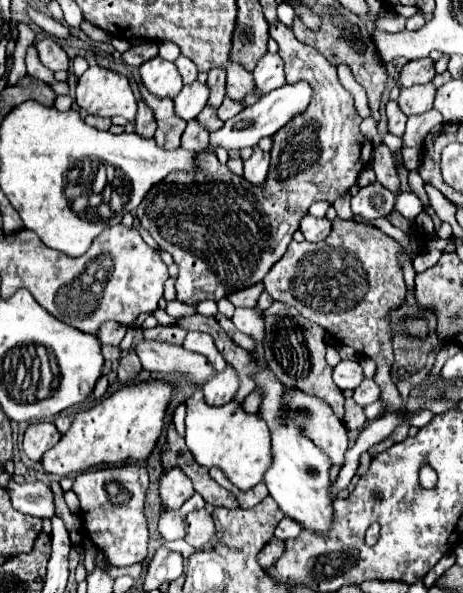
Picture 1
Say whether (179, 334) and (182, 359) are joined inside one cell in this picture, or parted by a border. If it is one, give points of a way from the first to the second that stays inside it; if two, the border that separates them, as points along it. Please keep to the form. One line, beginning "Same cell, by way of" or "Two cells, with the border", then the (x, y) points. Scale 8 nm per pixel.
Two cells, with the border (144, 339), (149, 341), (157, 340), (160, 342), (182, 345)

